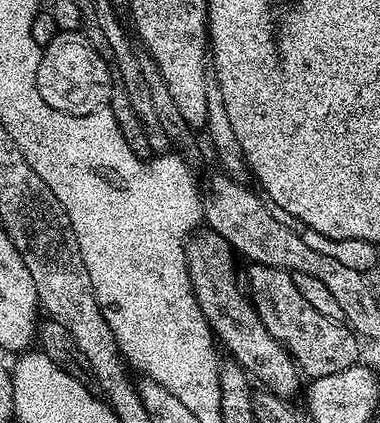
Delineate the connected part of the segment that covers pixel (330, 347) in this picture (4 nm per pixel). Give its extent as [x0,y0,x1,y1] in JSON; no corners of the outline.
[247,263,358,380]

